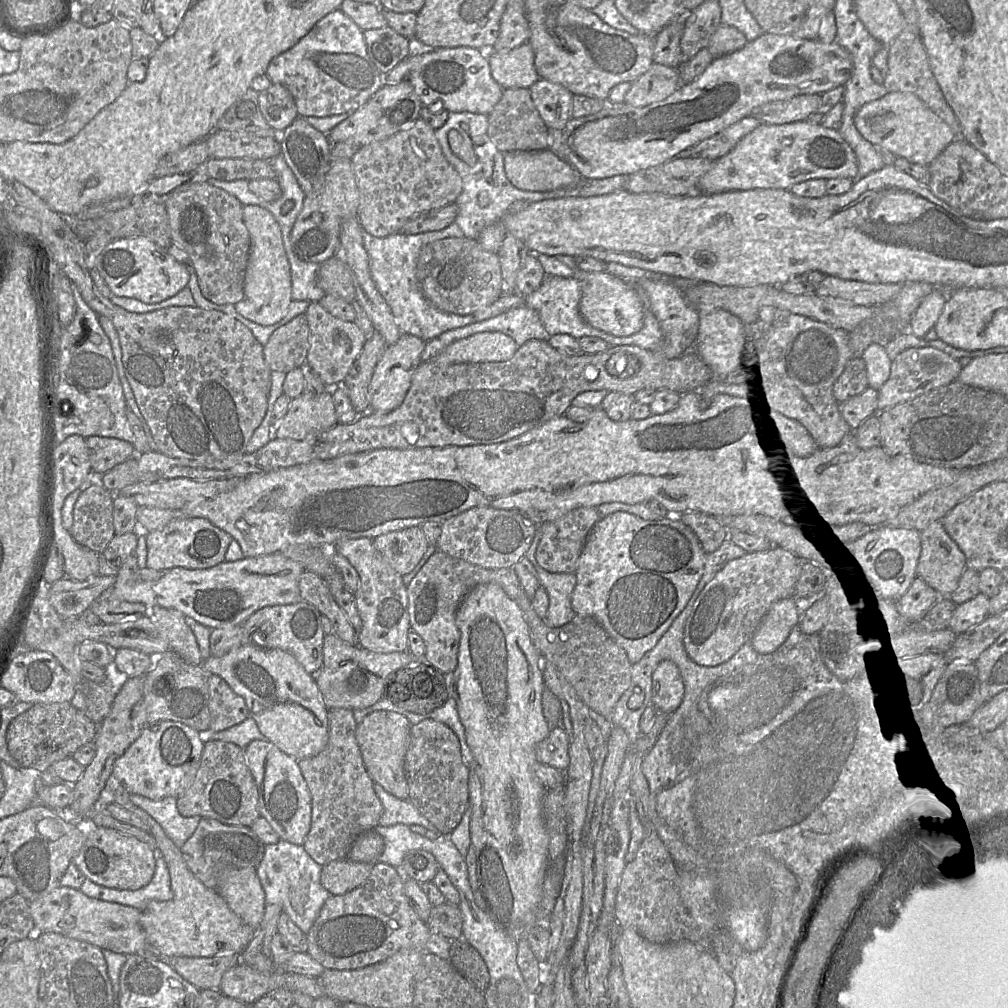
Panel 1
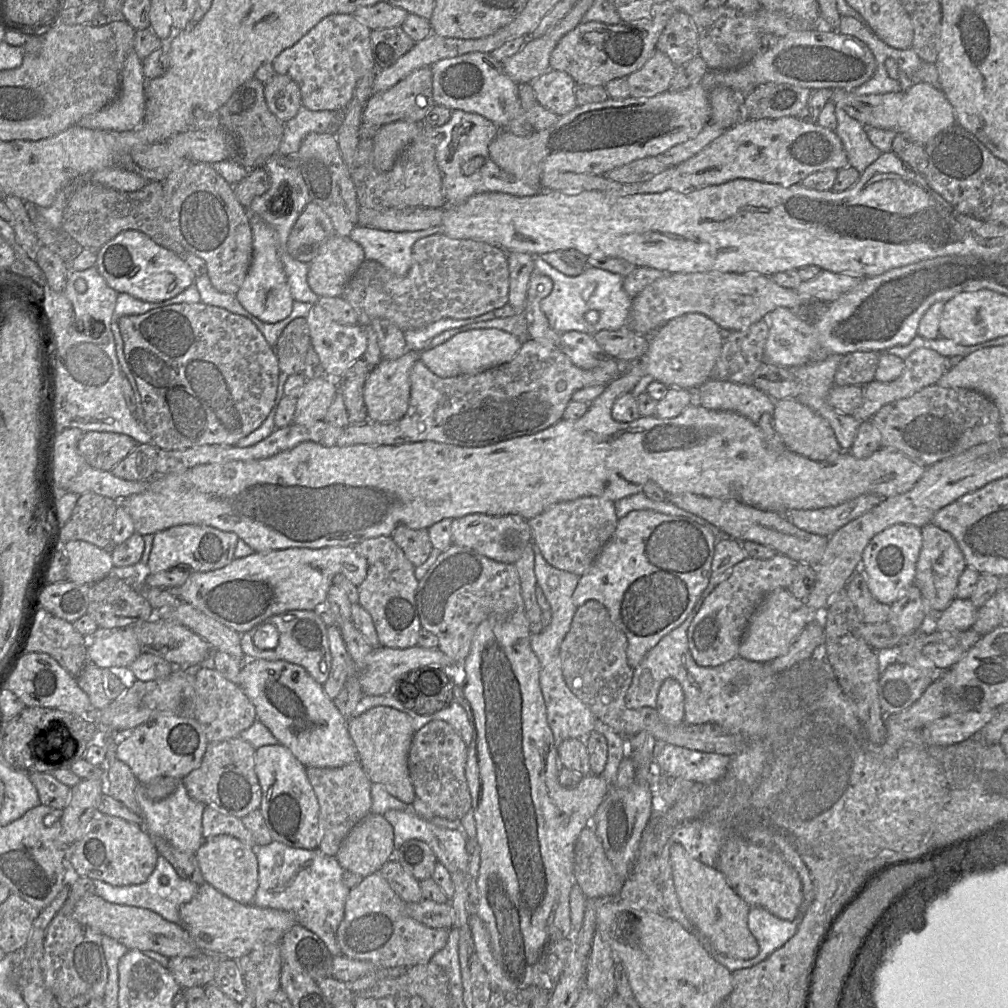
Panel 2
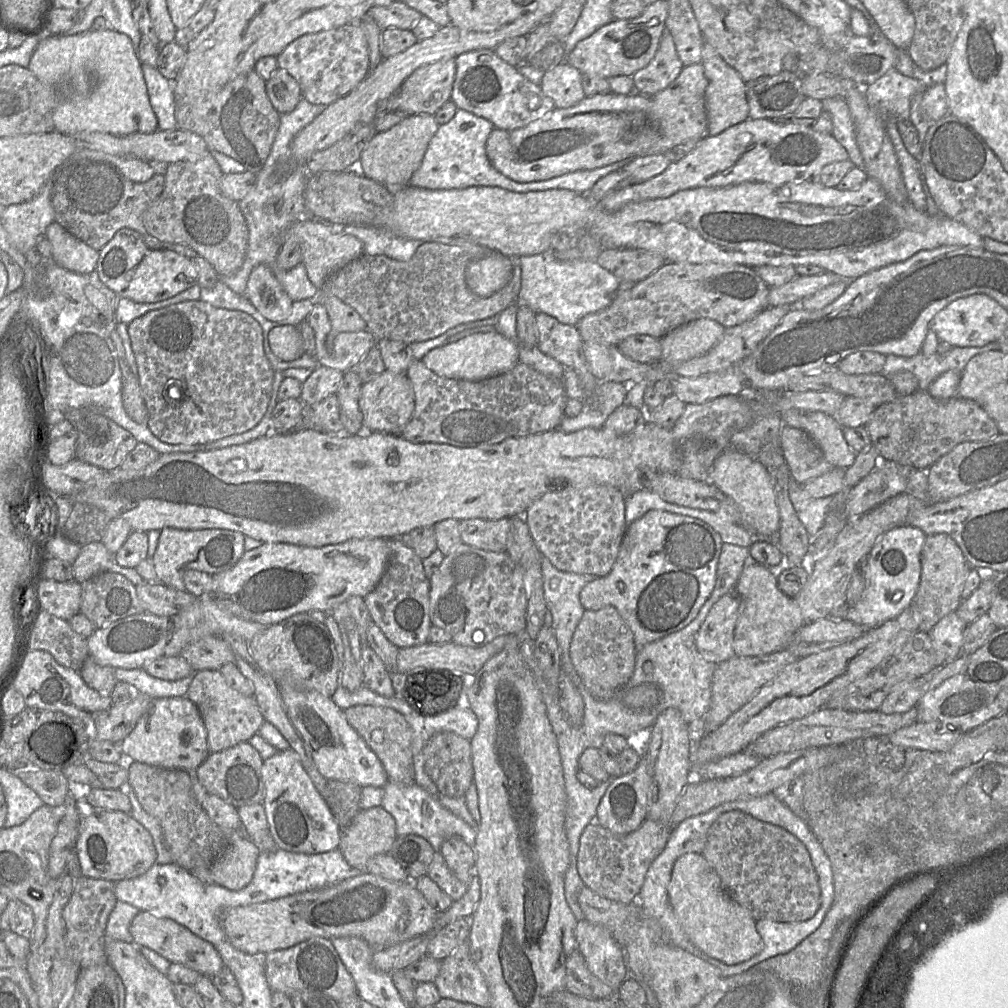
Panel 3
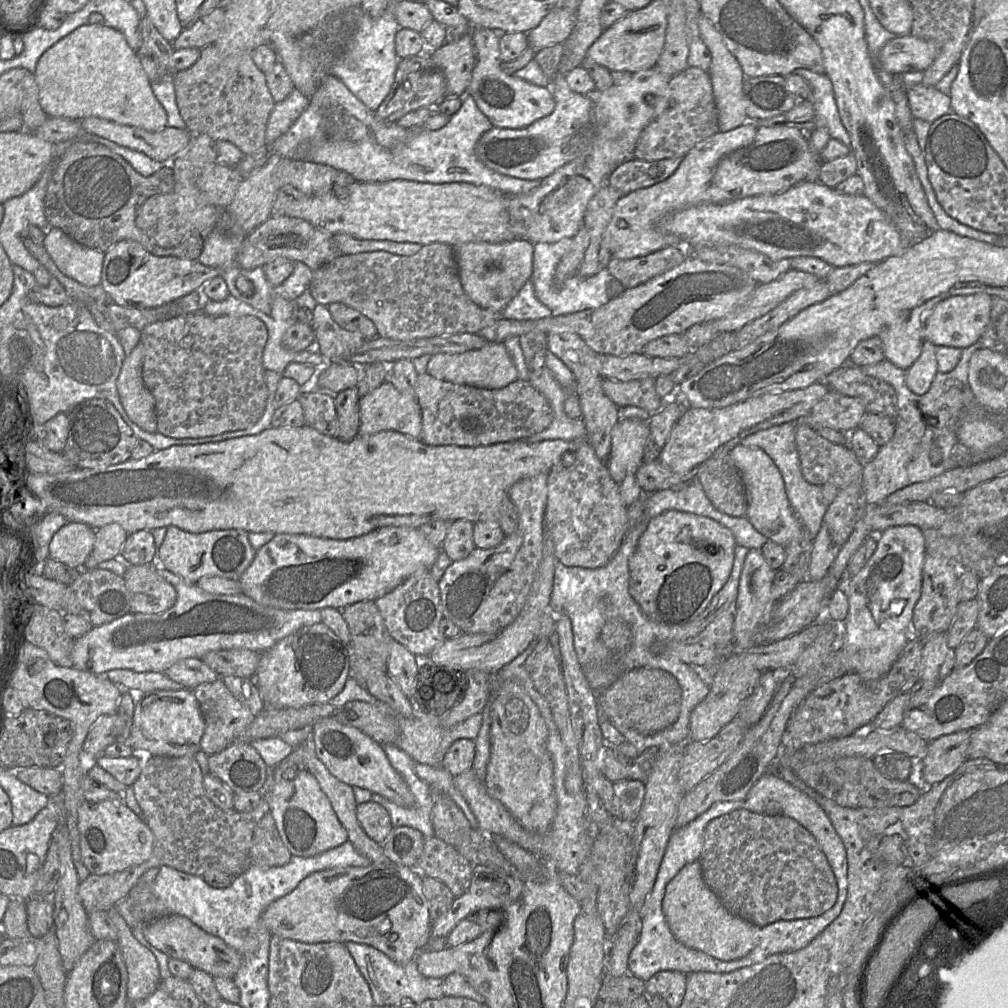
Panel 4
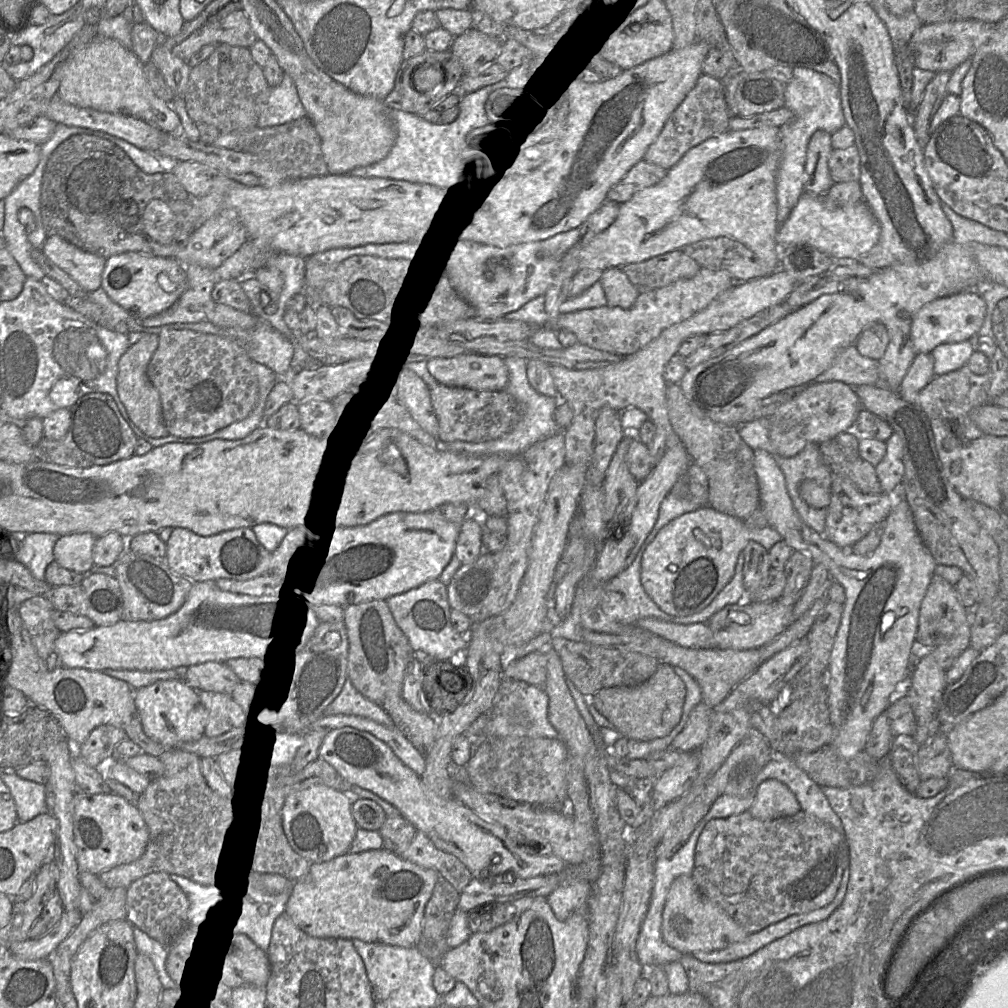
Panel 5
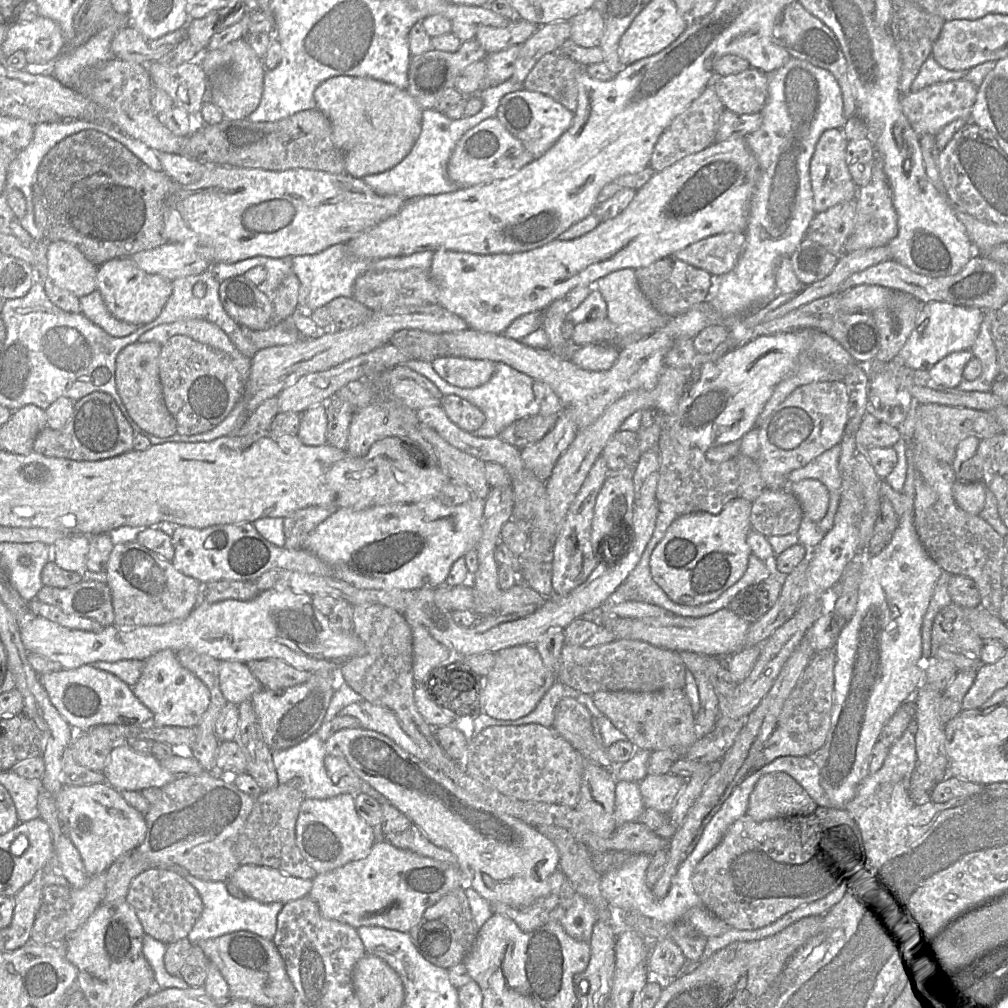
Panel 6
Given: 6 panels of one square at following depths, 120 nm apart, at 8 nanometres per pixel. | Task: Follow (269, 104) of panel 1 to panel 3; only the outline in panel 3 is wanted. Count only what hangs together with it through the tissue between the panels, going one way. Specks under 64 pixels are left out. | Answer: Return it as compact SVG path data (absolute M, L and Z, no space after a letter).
M277 68L266 81L266 93L273 107L280 114L293 111L302 98L299 83L281 68Z

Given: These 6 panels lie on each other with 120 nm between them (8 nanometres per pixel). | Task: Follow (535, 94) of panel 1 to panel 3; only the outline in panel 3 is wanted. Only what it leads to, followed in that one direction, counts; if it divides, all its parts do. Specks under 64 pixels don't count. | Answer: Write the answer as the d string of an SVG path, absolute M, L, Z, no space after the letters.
M562 62L544 72L539 86L554 102L555 108L569 108L586 97L581 79L582 74L577 68Z

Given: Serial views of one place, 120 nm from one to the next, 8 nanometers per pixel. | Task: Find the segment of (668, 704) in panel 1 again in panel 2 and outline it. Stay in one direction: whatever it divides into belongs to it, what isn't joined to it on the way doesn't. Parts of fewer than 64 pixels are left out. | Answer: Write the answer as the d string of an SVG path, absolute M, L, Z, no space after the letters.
M667 678L662 683L655 709L669 724L681 724L684 721L684 693L680 683Z

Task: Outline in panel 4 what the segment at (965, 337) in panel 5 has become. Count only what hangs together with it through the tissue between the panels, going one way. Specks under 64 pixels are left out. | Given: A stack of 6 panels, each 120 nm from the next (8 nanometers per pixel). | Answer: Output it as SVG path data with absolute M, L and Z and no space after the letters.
M986 293L957 295L939 302L924 318L923 337L936 346L964 349L976 343L991 316L992 296Z

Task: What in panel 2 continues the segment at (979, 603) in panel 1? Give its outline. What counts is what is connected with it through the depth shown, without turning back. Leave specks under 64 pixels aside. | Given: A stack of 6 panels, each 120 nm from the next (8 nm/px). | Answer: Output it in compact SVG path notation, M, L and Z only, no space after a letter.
M954 599L939 615L935 629L940 632L962 632L974 625L978 608L968 599Z

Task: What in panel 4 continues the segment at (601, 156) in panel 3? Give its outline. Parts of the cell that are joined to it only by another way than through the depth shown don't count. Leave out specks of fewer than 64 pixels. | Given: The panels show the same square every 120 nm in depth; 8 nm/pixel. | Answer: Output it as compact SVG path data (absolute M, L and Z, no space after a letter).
M556 73L550 89L555 101L551 114L524 128L492 127L481 135L475 145L475 152L484 165L504 175L542 180L580 153L589 139L591 100L586 95L573 92L563 73Z

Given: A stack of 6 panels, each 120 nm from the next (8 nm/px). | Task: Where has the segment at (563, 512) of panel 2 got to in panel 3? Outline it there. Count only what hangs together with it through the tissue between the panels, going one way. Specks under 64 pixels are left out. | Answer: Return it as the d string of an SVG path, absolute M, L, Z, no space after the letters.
M562 482L535 500L525 512L524 519L538 550L557 569L599 578L610 573L627 528L625 499L621 490L610 485L572 487Z

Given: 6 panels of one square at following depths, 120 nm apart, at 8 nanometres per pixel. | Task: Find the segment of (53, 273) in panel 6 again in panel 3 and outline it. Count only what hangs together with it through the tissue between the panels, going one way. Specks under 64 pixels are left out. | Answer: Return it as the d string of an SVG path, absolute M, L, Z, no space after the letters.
M57 222L47 227L45 237L51 244L53 260L60 267L77 274L89 274L96 269L99 251L70 234Z

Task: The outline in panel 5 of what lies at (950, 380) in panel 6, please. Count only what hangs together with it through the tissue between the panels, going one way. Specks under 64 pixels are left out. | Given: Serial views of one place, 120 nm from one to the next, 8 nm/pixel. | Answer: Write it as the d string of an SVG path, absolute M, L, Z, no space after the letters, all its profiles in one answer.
M970 341L937 346L931 353L934 375L941 376L961 369L973 354Z

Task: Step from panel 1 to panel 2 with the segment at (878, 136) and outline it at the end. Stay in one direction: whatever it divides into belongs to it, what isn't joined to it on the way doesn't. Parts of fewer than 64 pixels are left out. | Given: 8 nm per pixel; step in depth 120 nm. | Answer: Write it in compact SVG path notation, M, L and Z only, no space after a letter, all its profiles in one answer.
M928 83L914 84L907 91L875 95L857 95L853 89L833 89L831 101L864 126L905 133L922 145L957 123L954 108L944 92Z

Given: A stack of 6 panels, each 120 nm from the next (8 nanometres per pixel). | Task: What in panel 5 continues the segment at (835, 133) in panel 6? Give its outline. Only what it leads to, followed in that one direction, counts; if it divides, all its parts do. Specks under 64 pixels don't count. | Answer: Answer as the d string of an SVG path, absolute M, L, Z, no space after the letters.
M816 131L808 144L805 164L805 192L816 197L824 197L835 184L832 180L828 161L831 156L832 135L826 131Z

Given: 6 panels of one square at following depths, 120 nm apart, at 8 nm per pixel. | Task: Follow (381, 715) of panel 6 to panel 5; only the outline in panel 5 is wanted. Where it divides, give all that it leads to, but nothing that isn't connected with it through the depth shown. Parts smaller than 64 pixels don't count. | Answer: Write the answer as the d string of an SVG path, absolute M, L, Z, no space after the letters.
M339 714L325 716L312 725L311 733L316 730L333 730L335 728L352 727L368 732L387 744L404 765L422 776L426 768L426 757L421 754L398 728L386 727L369 718L355 715Z

